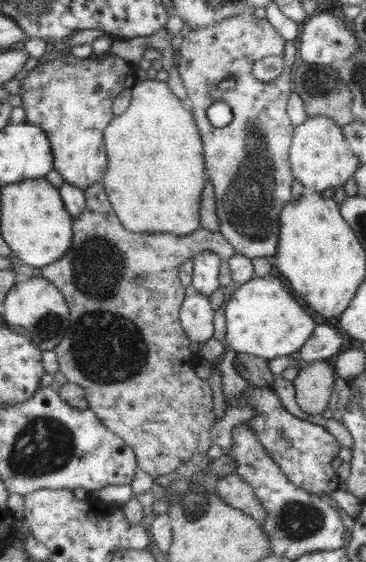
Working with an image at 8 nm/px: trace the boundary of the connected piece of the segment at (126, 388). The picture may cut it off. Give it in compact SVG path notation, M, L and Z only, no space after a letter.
M101 180L88 186L84 190L84 195L86 201L83 212L74 219L72 224L73 238L71 246L58 261L40 268L40 275L45 277L49 282L52 282L59 289L59 292L65 297L65 302L67 302L68 309L70 310L69 334L64 338L63 342L54 348L59 366L58 370L69 382L79 384L79 387L83 388L88 408L95 413L95 416L99 418L101 423L111 433L117 435L119 439L123 439L127 446L131 446L131 449L135 452L137 466L141 470L147 472L153 479L159 476L165 476L165 474L172 475L176 470L180 470L181 465L188 462L196 454L207 454L207 450L214 445L209 430L219 420L213 412L213 392L211 386L209 386L207 380L199 379L196 374L197 364L203 359L201 359L201 356L197 352L189 349L189 344L191 344L192 340L186 335L180 323L179 313L184 298L188 293L188 288L182 285L178 272L183 261L192 260L200 252L211 251L219 256L220 259L229 259L235 256L236 250L220 232L214 233L203 227L191 234L169 234L168 232L157 234L137 233L127 230L112 209Z

